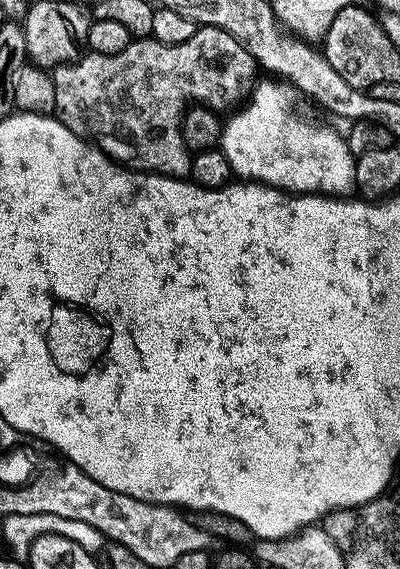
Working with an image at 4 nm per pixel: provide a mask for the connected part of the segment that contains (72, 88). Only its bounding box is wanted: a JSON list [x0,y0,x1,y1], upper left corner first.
[51,25,259,178]

